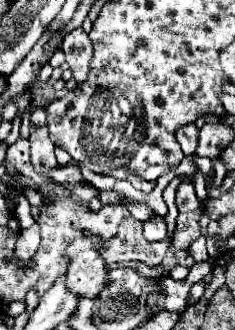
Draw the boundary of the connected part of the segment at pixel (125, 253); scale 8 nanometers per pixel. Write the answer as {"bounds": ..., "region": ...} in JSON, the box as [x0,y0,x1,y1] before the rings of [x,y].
{"bounds":[101,217,169,265],"region":[[[133,217],[121,221],[119,233],[105,243],[101,255],[107,263],[119,261],[143,261],[147,265],[161,265],[169,239],[151,243],[143,239],[143,223]]]}

